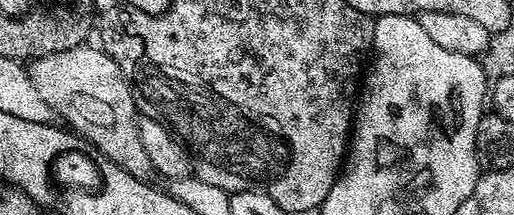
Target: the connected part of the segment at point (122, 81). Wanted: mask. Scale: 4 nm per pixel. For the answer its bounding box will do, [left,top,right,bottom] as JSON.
[26,46,154,180]

